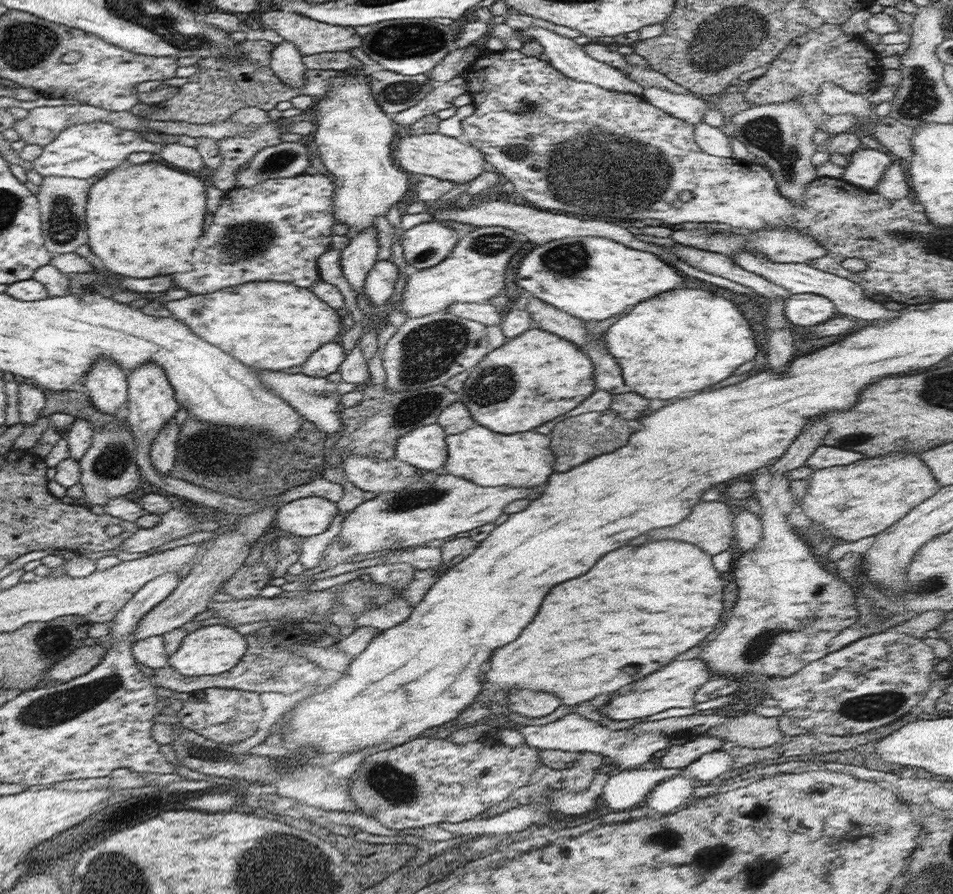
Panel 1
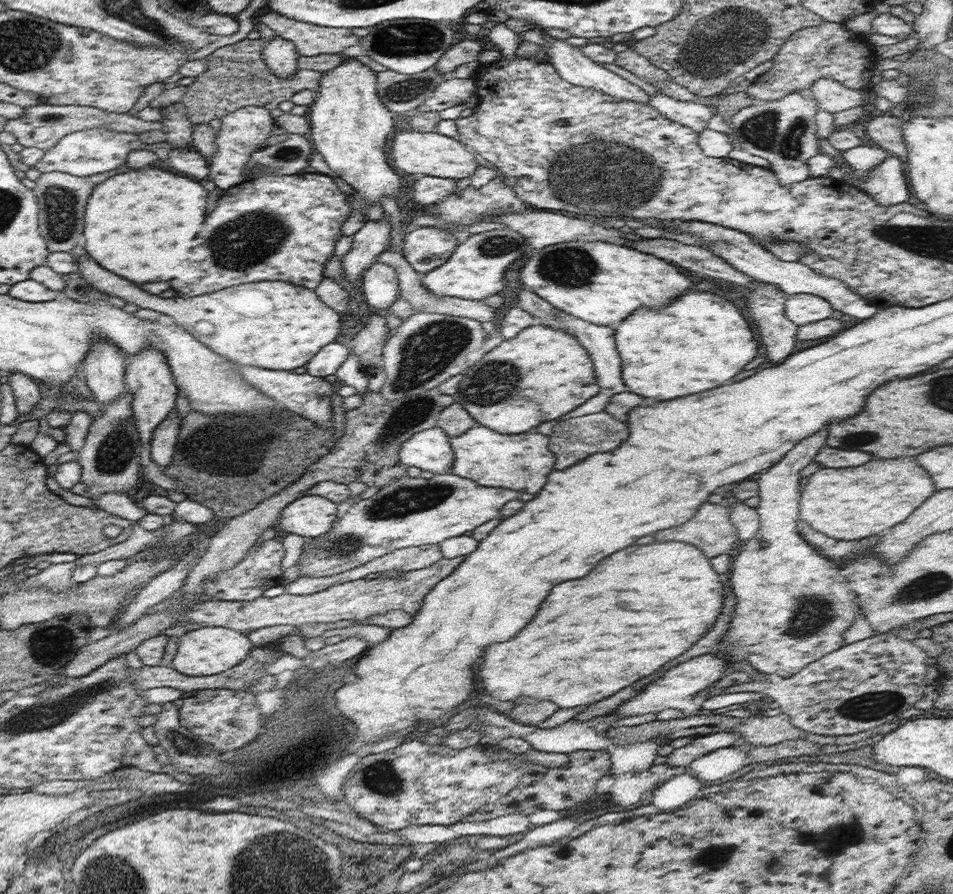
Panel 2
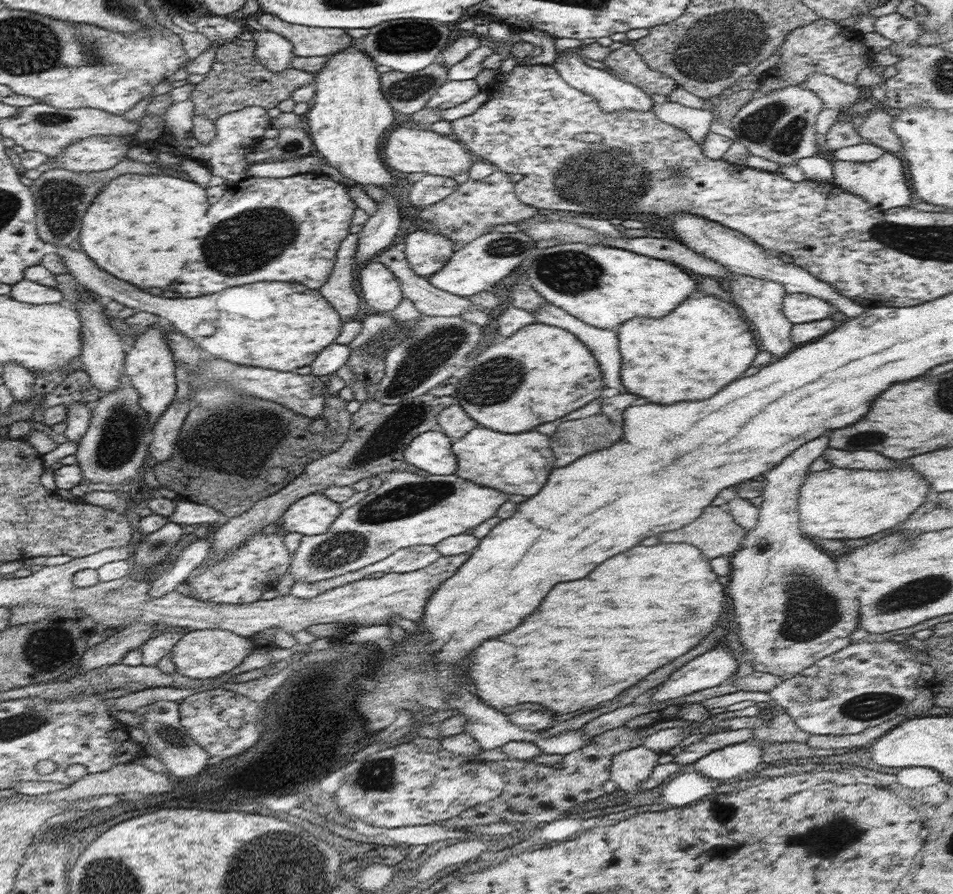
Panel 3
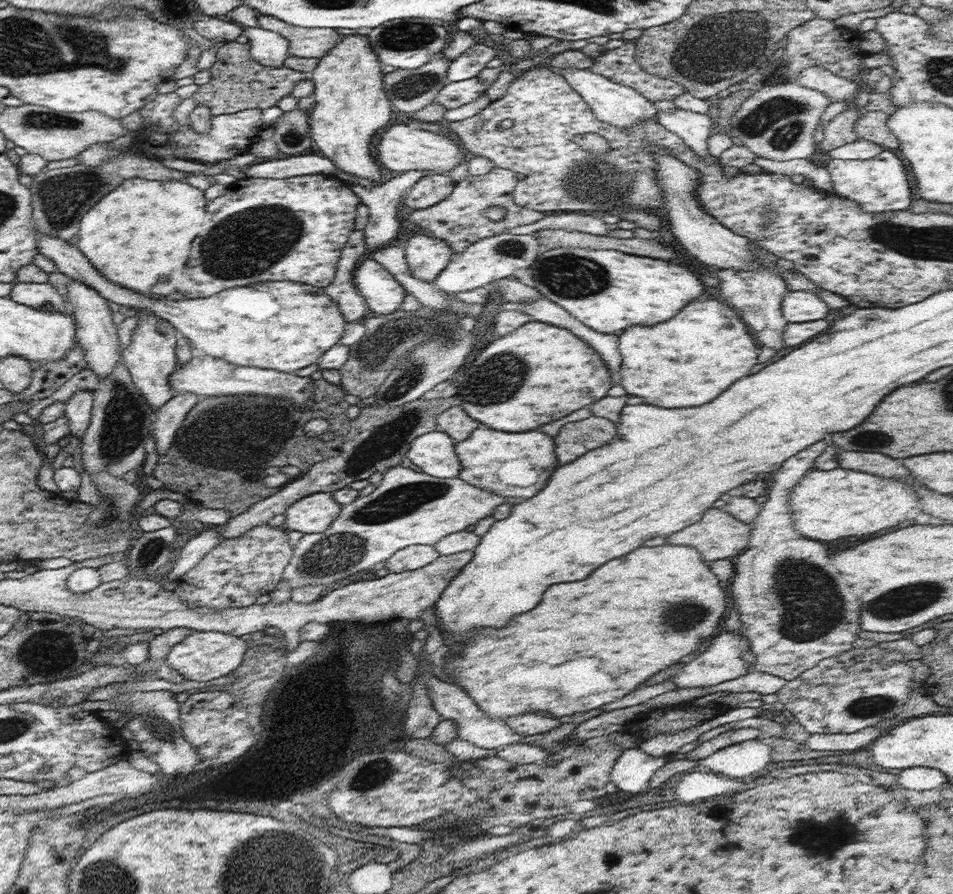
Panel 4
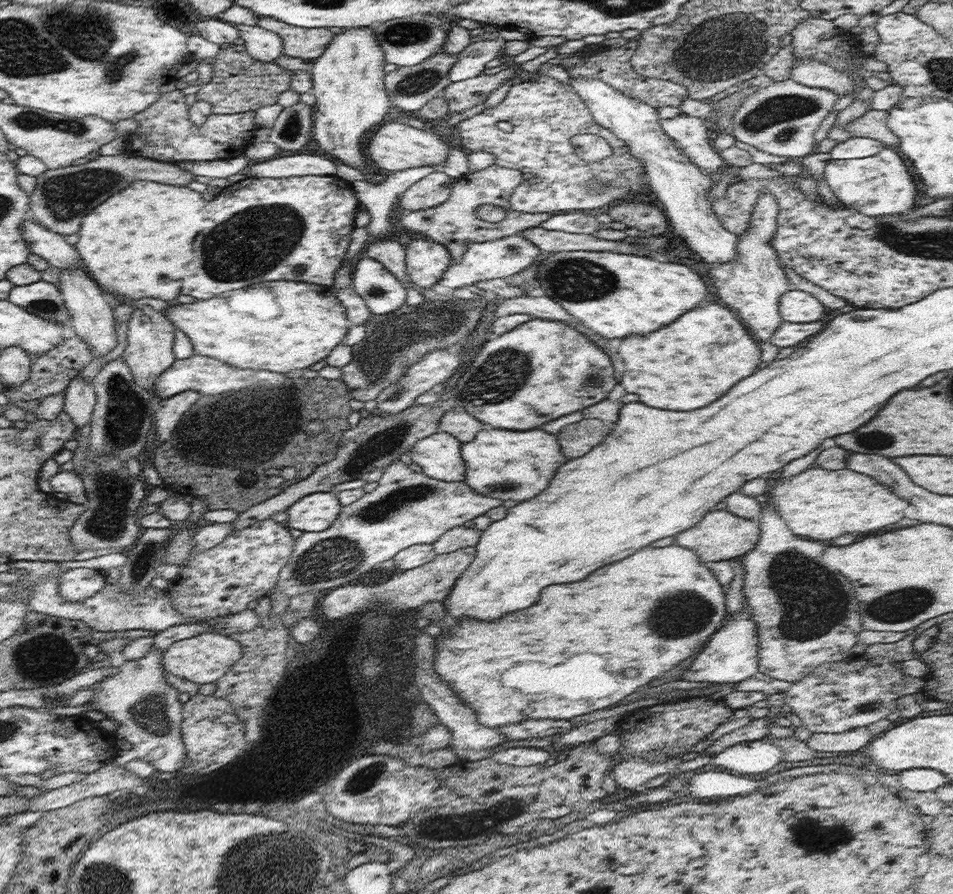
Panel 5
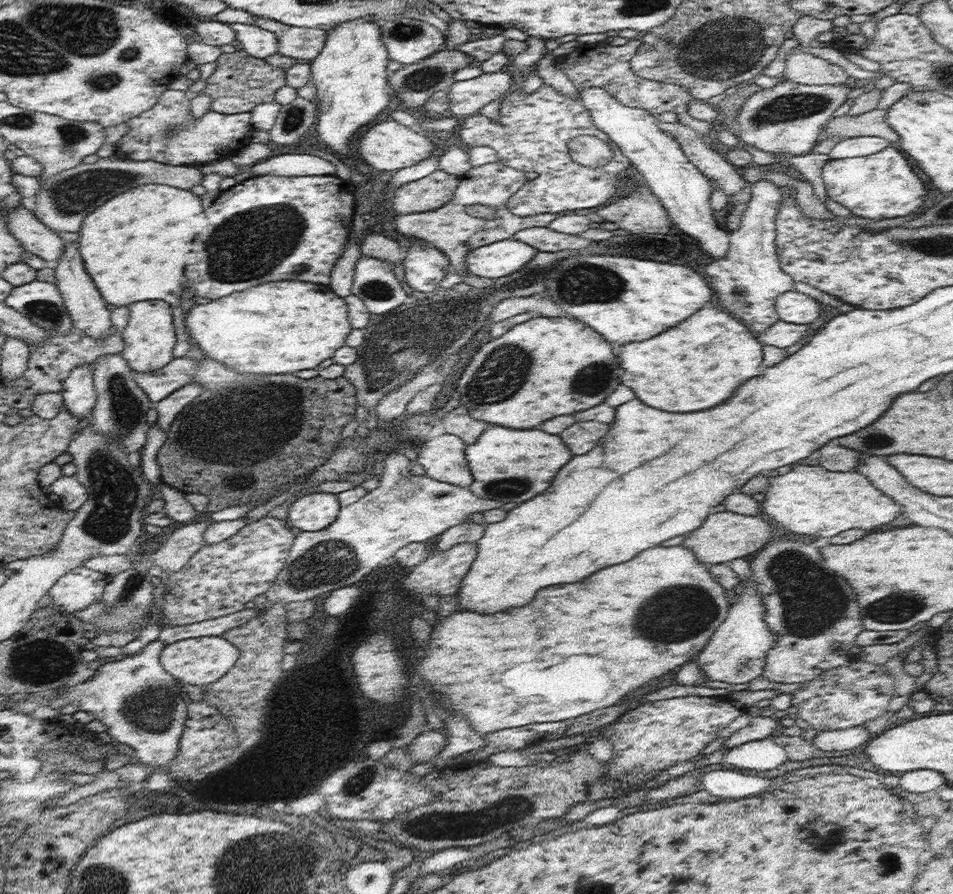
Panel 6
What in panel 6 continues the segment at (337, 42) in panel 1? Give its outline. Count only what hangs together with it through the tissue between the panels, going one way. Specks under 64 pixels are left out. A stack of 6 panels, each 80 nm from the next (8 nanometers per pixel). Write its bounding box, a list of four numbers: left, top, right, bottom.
[255,17,328,62]

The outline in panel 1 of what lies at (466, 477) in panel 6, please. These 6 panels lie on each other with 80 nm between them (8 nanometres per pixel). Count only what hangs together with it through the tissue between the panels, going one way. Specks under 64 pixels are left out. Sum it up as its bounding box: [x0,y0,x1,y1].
[395,423,446,471]

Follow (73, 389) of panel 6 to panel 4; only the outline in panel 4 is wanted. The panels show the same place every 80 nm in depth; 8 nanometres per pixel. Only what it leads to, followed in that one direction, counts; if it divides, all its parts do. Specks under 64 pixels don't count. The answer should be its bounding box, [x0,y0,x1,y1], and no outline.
[65,390,94,441]

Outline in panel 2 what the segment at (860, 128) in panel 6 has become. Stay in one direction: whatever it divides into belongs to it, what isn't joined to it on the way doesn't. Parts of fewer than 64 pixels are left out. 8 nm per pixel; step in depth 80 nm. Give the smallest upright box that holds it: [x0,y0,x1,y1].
[866,114,907,160]

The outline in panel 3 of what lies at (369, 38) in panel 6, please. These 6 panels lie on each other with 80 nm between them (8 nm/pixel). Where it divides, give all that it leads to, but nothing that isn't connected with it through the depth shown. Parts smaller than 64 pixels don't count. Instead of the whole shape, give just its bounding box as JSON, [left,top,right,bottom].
[304,45,397,188]

